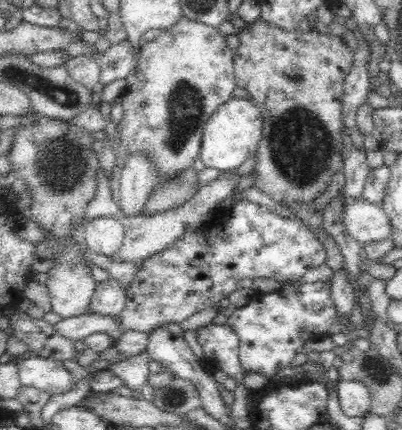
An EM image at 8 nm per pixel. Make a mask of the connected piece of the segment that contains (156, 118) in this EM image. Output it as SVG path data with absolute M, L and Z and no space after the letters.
M182 17L174 26L161 29L160 36L147 42L141 48L137 79L127 86L120 96L119 104L123 107L122 120L115 126L116 143L112 146L116 164L124 165L130 151L142 150L156 162L158 180L170 180L178 172L193 168L195 158L200 156L200 144L206 121L216 109L234 98L236 88L234 72L234 50L226 42L226 35L219 29Z

